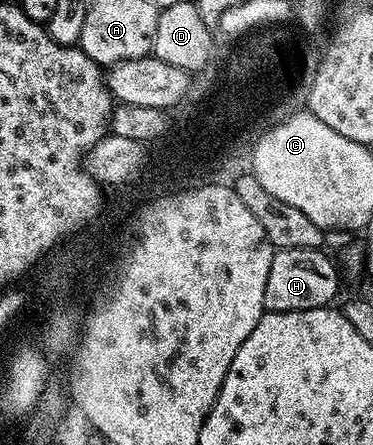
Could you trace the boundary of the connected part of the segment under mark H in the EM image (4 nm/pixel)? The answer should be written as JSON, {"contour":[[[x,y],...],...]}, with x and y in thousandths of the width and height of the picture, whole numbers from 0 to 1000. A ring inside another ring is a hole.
{"contour":[[[751,557],[721,598],[721,625],[710,625],[708,694],[718,701],[804,701],[871,692],[909,656],[914,611],[901,587],[850,557]]]}

